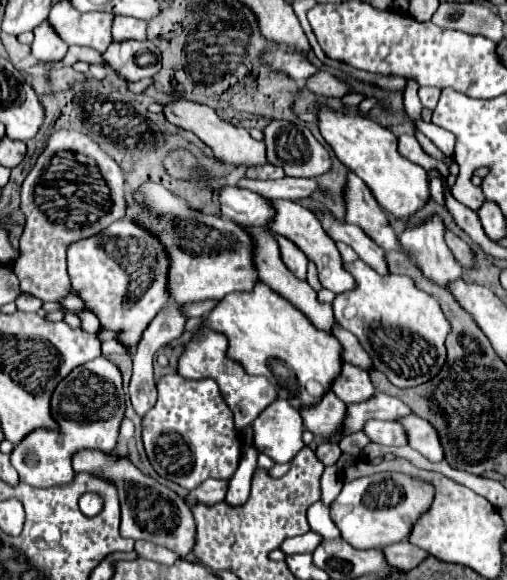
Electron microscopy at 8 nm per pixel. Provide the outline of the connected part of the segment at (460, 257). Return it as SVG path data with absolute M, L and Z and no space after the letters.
M447 232L447 234L445 234L445 238L447 238L447 244L449 244L451 252L455 254L457 262L459 262L459 264L463 264L463 268L469 268L469 266L473 266L473 264L475 264L475 262L473 262L473 254L471 254L469 246L467 246L461 238L457 238L457 236L455 236L455 234L451 234L451 232Z

